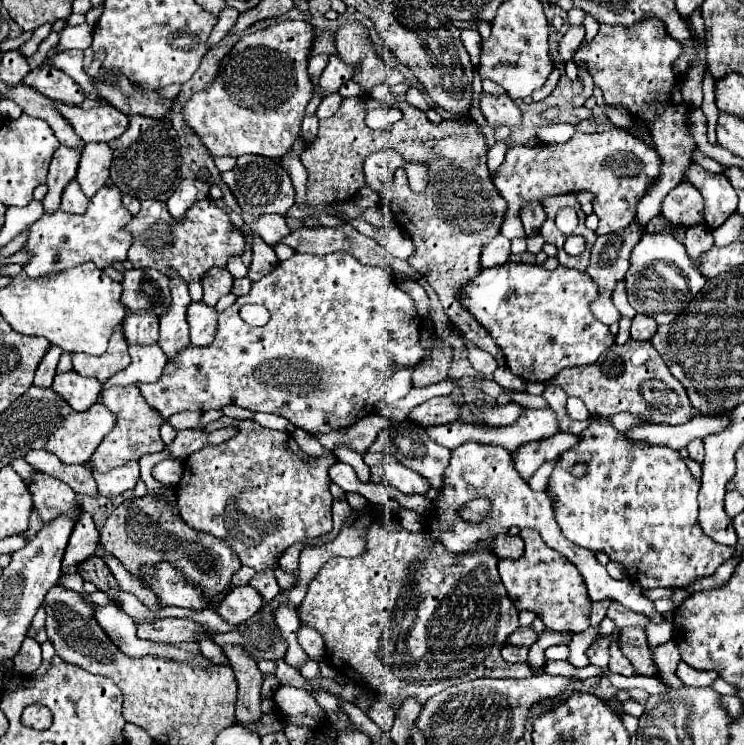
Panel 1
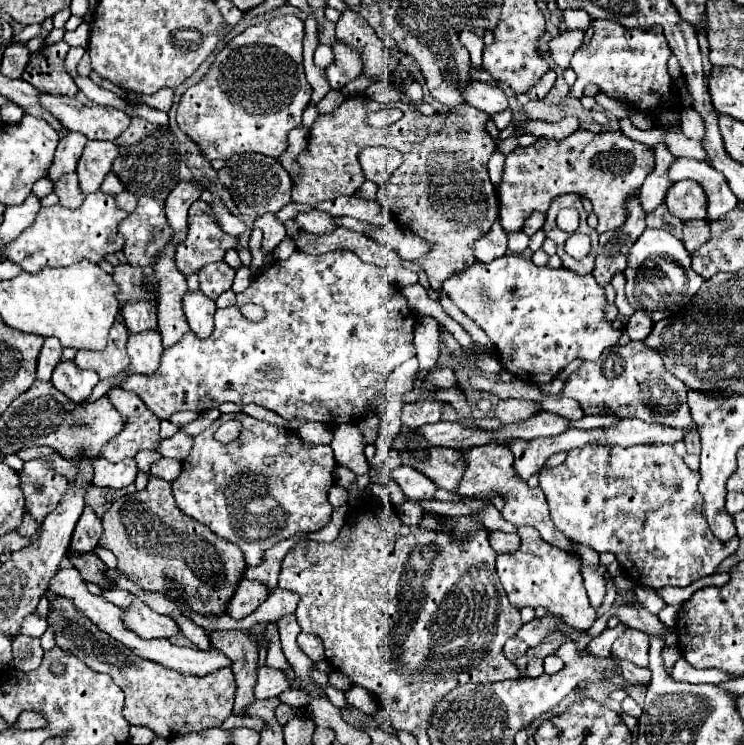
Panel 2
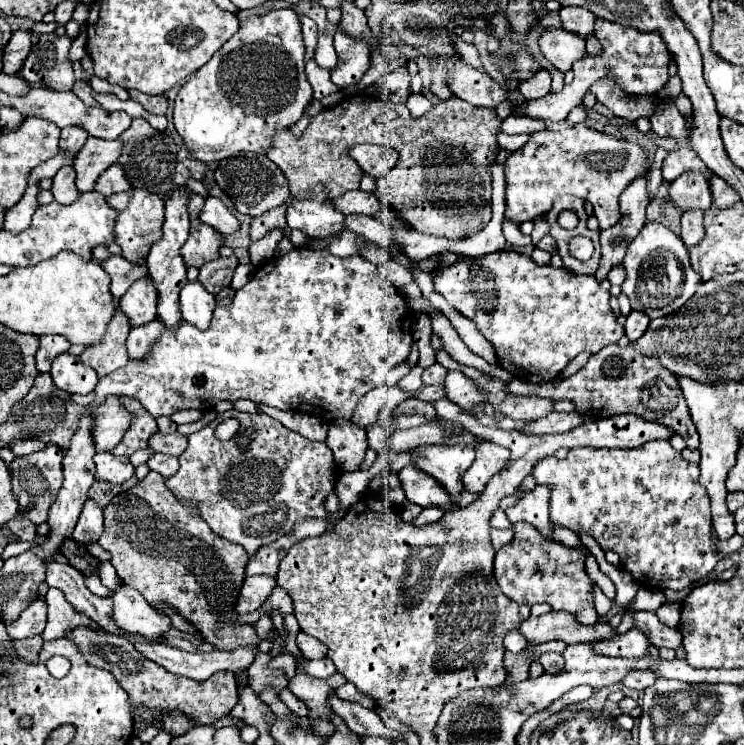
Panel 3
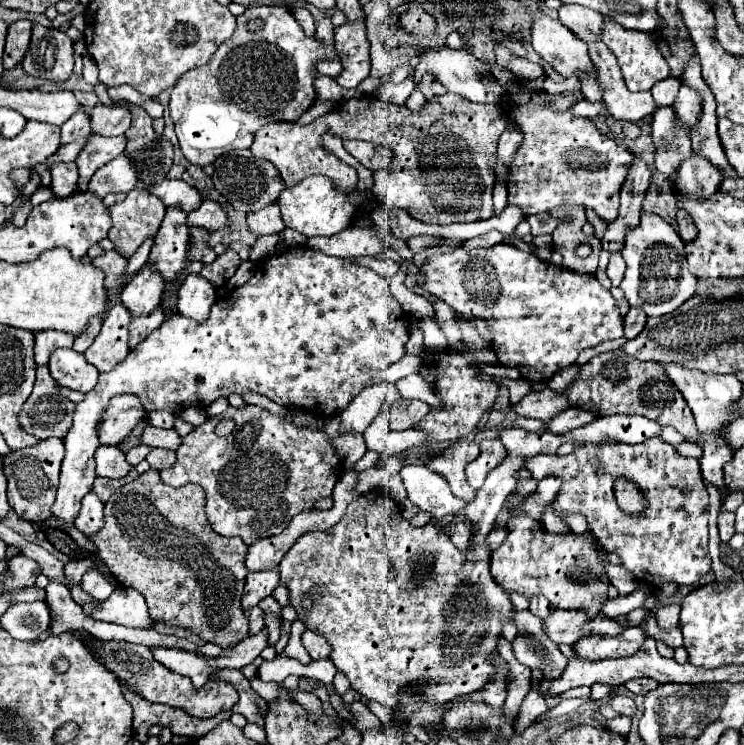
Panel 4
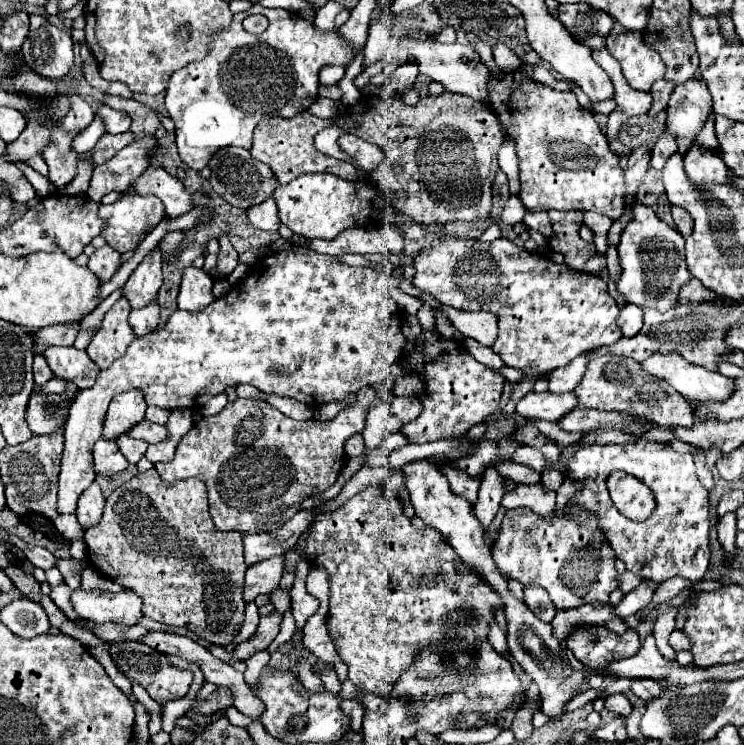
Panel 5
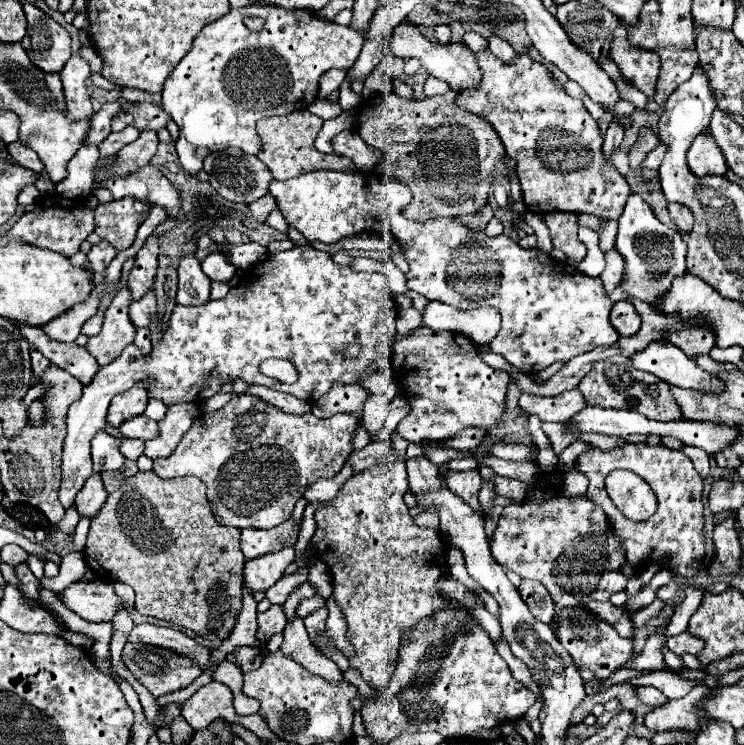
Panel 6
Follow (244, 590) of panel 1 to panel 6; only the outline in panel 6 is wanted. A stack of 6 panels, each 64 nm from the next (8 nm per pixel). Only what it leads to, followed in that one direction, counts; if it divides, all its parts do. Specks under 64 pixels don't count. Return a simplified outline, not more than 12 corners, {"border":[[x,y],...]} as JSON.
{"border":[[294,546],[244,564],[250,592],[268,590],[296,558]]}

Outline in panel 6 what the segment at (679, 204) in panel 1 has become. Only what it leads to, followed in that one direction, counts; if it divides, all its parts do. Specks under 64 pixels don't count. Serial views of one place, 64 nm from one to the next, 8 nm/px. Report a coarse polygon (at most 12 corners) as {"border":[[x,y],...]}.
{"border":[[708,132],[696,136],[688,166],[696,176],[724,176],[728,166]]}

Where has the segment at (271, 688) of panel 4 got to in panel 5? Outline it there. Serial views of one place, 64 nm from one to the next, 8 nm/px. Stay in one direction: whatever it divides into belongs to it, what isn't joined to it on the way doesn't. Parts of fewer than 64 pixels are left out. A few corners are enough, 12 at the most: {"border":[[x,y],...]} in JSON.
{"border":[[267,650],[257,652],[246,660],[244,678],[248,684],[260,676],[268,664]]}

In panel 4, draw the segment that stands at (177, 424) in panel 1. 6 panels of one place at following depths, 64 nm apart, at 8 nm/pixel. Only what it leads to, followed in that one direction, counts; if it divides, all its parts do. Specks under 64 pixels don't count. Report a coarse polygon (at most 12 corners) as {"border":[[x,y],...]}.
{"border":[[196,406],[186,408],[184,412],[178,412],[184,420],[198,426],[208,416],[204,408]]}

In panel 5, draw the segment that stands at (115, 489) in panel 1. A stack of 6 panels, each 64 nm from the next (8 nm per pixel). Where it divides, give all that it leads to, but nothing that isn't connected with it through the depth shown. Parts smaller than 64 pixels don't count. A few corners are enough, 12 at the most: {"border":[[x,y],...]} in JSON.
{"border":[[114,440],[94,444],[96,474],[118,474],[128,466]]}

